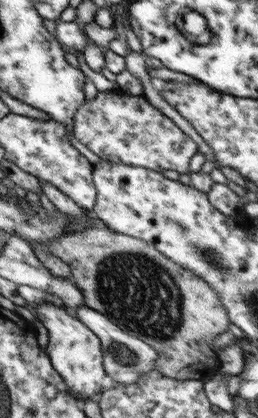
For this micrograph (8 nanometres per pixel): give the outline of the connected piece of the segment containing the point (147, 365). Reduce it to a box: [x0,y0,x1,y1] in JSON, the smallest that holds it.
[73,306,160,385]

